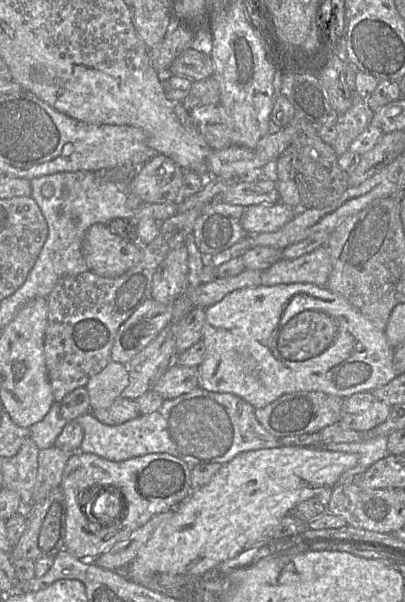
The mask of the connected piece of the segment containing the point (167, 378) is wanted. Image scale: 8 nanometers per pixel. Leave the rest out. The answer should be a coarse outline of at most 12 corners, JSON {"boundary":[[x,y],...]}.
{"boundary":[[172,362],[151,389],[164,400],[198,387],[197,367]]}

